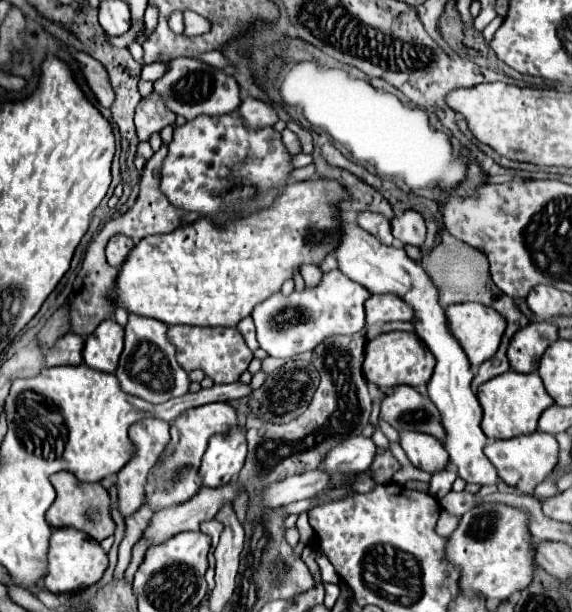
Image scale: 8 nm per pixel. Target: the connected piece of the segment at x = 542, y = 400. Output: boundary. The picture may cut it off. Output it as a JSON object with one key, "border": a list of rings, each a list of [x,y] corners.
{"border":[[[507,371],[503,375],[497,375],[489,379],[487,383],[479,385],[477,399],[483,409],[481,429],[489,439],[511,439],[523,433],[533,433],[537,429],[539,415],[551,407],[555,401],[549,397],[549,393],[543,387],[543,381],[537,373],[517,373]]]}

